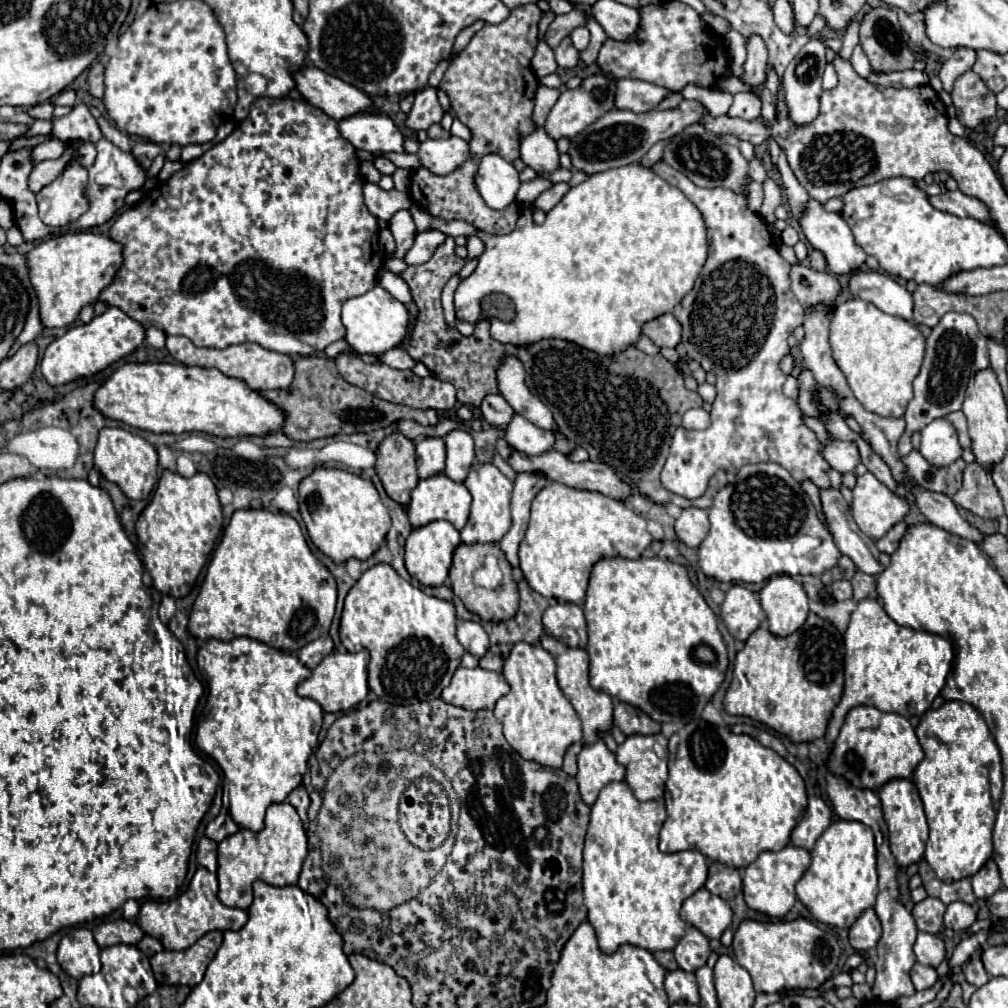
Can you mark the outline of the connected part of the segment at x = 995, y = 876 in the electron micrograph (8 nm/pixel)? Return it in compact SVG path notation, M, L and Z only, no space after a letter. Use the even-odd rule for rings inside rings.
M990 859L974 877L972 877L972 887L974 887L974 895L978 899L986 899L992 893L996 893L1002 887L1002 879L998 873L998 865L994 863L994 859Z

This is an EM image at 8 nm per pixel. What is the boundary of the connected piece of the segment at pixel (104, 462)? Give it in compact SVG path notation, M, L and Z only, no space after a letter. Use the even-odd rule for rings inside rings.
M104 427L100 431L100 437L94 449L94 465L108 481L114 481L116 485L120 485L120 489L128 499L148 499L156 485L156 467L158 467L156 449L144 437L120 427L114 427L114 429Z

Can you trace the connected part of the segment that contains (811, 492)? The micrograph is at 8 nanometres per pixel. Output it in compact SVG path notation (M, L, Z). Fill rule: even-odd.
M802 481L802 489L804 489L804 491L806 491L806 495L812 499L814 507L818 509L818 515L820 515L820 519L824 521L824 517L822 517L822 509L820 509L820 495L818 495L818 487L816 487L812 481Z

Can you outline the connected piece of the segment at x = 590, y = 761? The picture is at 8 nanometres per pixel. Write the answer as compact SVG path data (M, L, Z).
M604 741L584 745L584 749L578 755L576 773L576 781L580 785L580 795L584 803L592 805L600 789L612 781L622 781L624 773L626 767L616 761L616 755L604 745Z

